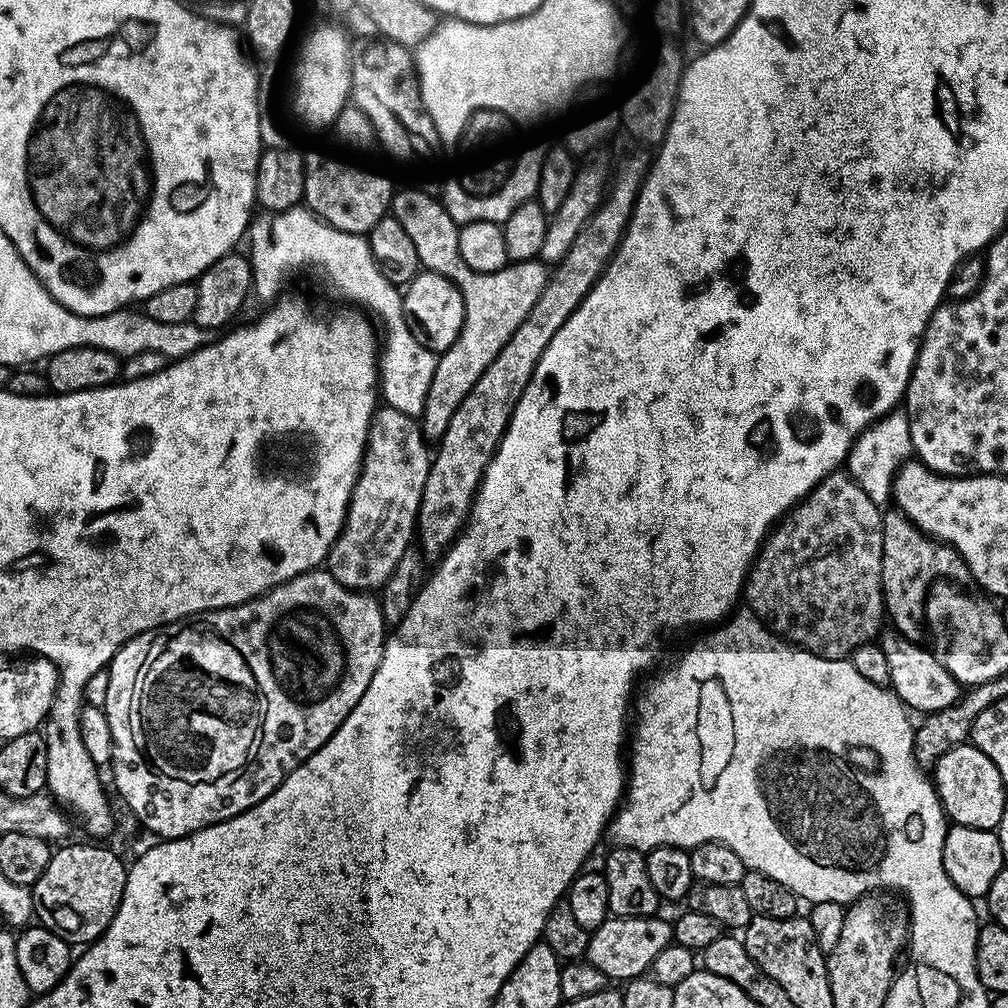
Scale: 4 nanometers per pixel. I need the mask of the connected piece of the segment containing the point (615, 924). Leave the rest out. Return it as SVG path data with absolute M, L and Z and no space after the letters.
M663 915L654 916L612 916L602 922L588 938L586 959L598 966L609 981L627 982L643 977L658 958L661 950L673 943L672 924L663 920Z

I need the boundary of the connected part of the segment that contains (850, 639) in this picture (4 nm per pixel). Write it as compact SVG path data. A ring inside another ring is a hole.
M837 470L817 484L816 489L787 516L777 523L776 527L768 534L768 539L760 545L760 553L756 555L756 560L752 563L752 571L748 573L746 581L746 600L750 605L751 611L764 621L767 627L779 634L783 639L804 648L807 652L813 652L815 656L824 656L828 660L838 660L851 657L852 651L858 646L875 641L876 631L880 628L880 623L885 623L886 613L884 610L884 591L882 590L882 512L870 498L866 498L866 490L858 486L858 482L848 475L847 471Z

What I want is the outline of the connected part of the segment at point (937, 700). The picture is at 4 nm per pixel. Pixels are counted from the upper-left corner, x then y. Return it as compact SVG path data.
M899 634L891 635L882 640L882 647L890 666L890 688L898 699L913 713L920 712L919 714L937 712L957 703L962 695L962 685L951 675L941 657L919 648L919 643L906 640Z

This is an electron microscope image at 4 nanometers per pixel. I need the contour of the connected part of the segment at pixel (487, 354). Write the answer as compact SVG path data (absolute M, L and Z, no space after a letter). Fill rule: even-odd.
M412 188L393 195L391 215L402 222L406 235L413 240L421 269L445 276L460 291L464 303L464 325L456 341L446 351L439 353L434 378L426 394L424 414L418 420L425 440L436 442L444 435L446 426L450 426L454 410L458 410L458 406L470 394L474 382L482 378L494 358L498 358L502 346L510 342L518 326L522 326L526 314L530 314L538 298L542 298L544 287L550 279L550 268L535 259L512 262L496 272L470 270L470 266L462 262L462 250L458 250L461 225L456 224L455 218L432 197L435 195Z

